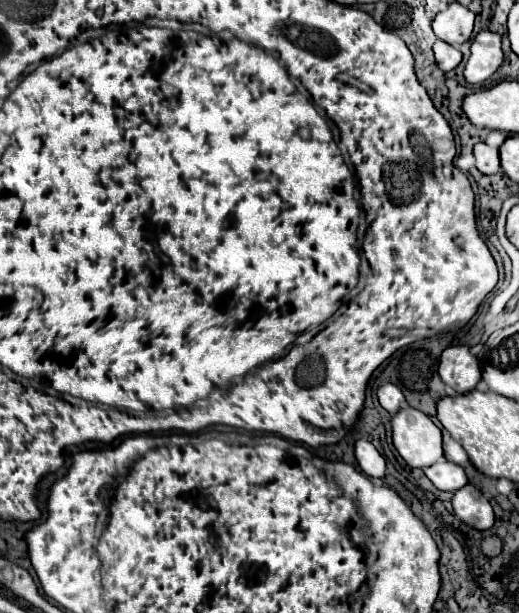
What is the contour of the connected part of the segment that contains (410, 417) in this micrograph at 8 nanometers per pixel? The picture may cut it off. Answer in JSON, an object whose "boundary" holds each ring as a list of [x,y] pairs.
{"boundary":[[[410,406],[392,418],[392,442],[412,468],[428,468],[444,458],[440,428],[426,414]]]}

